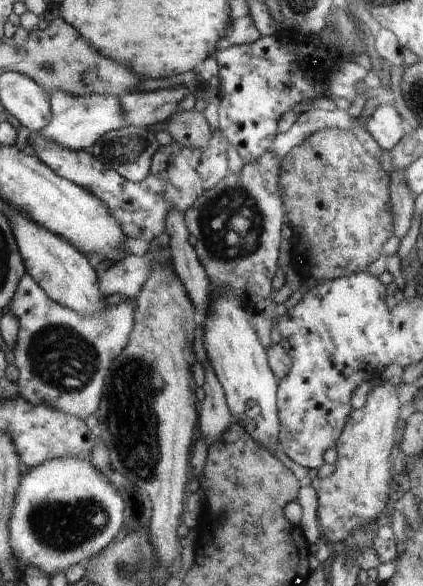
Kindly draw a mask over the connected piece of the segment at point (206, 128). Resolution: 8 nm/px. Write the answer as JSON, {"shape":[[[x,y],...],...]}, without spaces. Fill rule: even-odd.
{"shape":[[[178,108],[166,121],[168,133],[177,144],[188,148],[204,147],[211,136],[211,126],[206,122],[207,116],[196,108],[183,110]]]}

